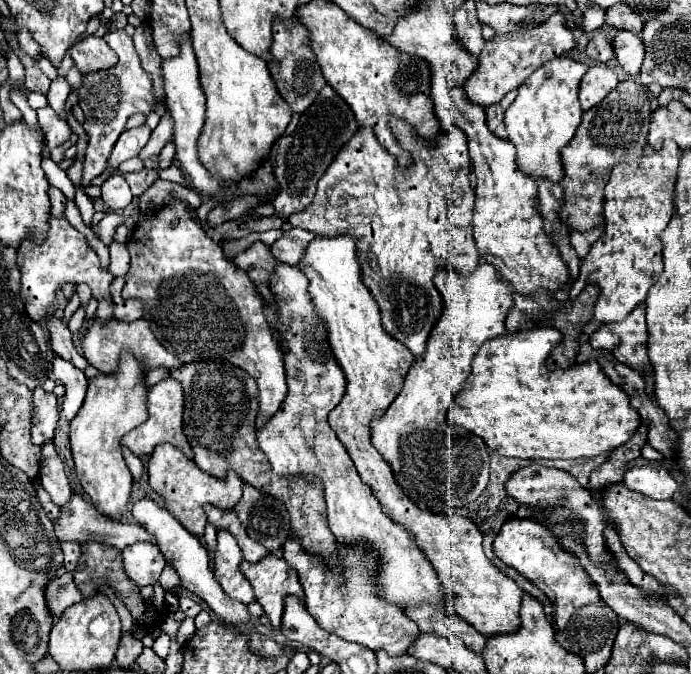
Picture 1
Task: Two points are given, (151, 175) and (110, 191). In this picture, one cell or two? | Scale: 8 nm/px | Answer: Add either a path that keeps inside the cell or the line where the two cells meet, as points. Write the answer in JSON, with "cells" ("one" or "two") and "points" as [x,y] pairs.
{"cells":"two","points":[[124,175],[125,180],[127,181],[127,184],[130,186],[131,192],[133,193],[134,197]]}

